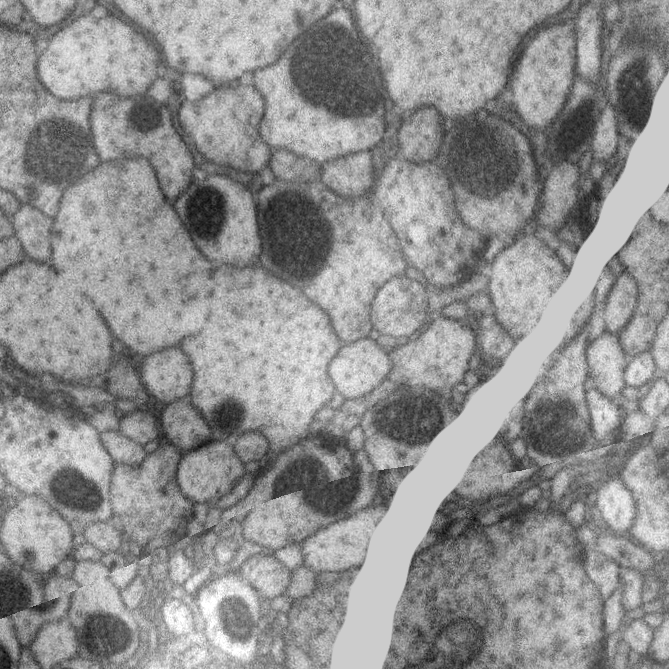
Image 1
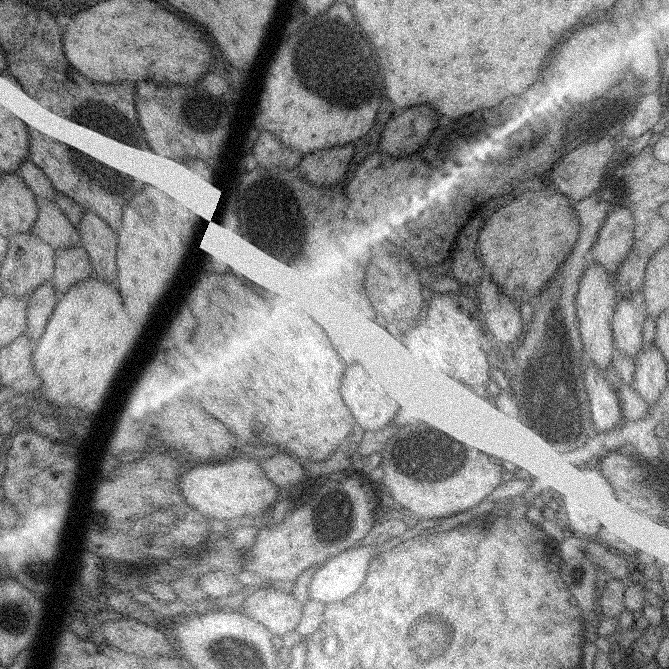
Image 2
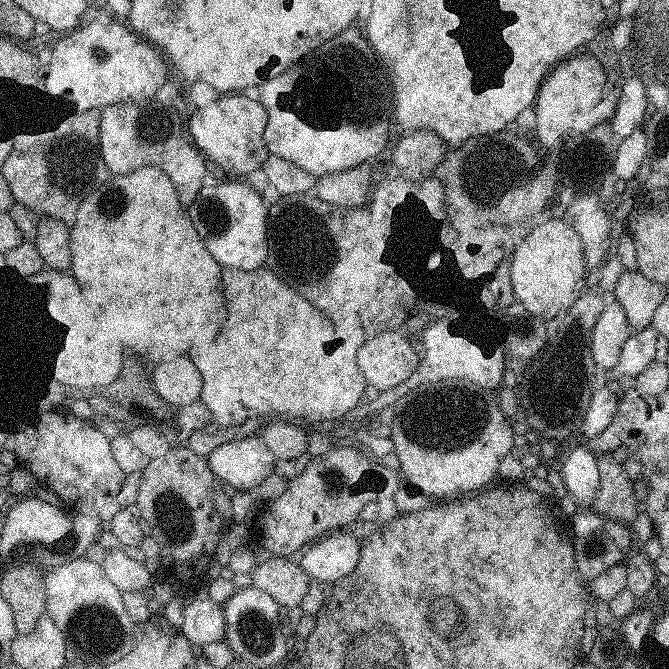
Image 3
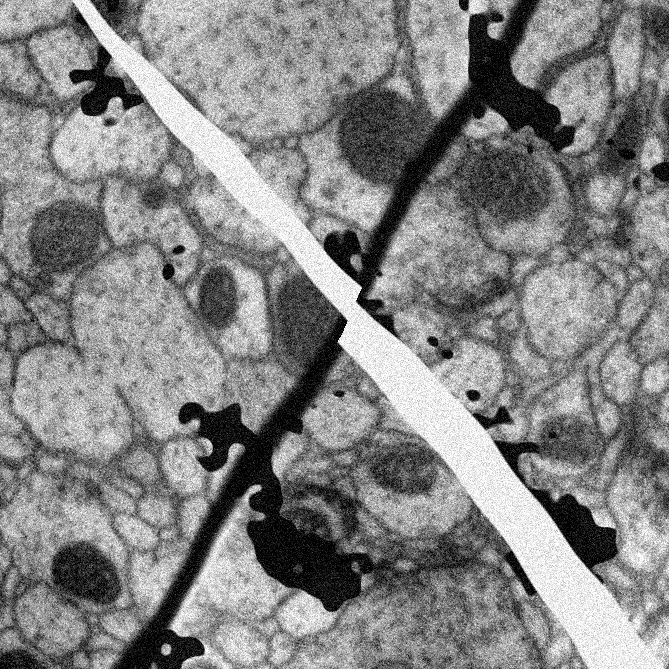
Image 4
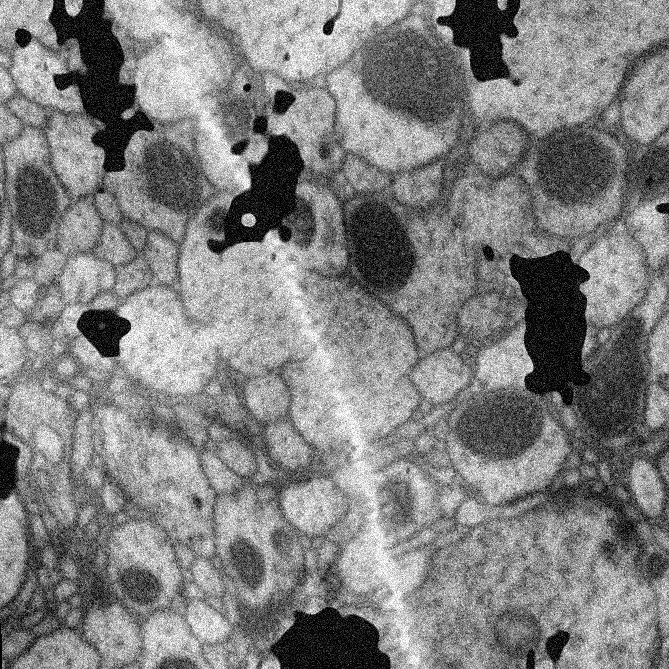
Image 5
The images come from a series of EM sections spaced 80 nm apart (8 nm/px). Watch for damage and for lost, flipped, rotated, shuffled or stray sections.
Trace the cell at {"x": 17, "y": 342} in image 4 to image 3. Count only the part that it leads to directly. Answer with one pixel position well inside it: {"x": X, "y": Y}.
{"x": 23, "y": 262}

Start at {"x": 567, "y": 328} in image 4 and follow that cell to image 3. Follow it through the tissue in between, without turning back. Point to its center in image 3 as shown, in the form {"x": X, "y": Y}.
{"x": 548, "y": 274}

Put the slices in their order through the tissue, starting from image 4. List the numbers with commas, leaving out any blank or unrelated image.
4, 1, 2, 5, 3

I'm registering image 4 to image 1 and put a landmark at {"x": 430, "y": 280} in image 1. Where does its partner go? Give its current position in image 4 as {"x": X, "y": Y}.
{"x": 444, "y": 302}

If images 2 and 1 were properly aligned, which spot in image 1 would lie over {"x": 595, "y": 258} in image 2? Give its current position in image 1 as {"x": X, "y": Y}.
{"x": 601, "y": 324}

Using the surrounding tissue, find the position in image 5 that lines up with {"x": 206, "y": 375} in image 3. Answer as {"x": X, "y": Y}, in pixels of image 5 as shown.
{"x": 293, "y": 390}

